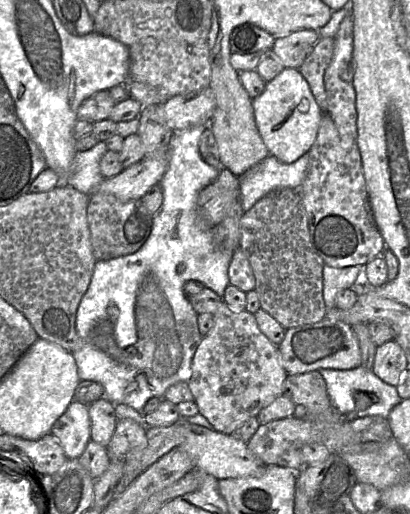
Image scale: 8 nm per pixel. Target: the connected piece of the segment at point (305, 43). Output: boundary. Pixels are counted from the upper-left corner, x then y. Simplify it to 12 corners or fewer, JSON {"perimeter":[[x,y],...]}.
{"perimeter":[[303,29],[276,38],[271,53],[298,69],[321,36]]}

